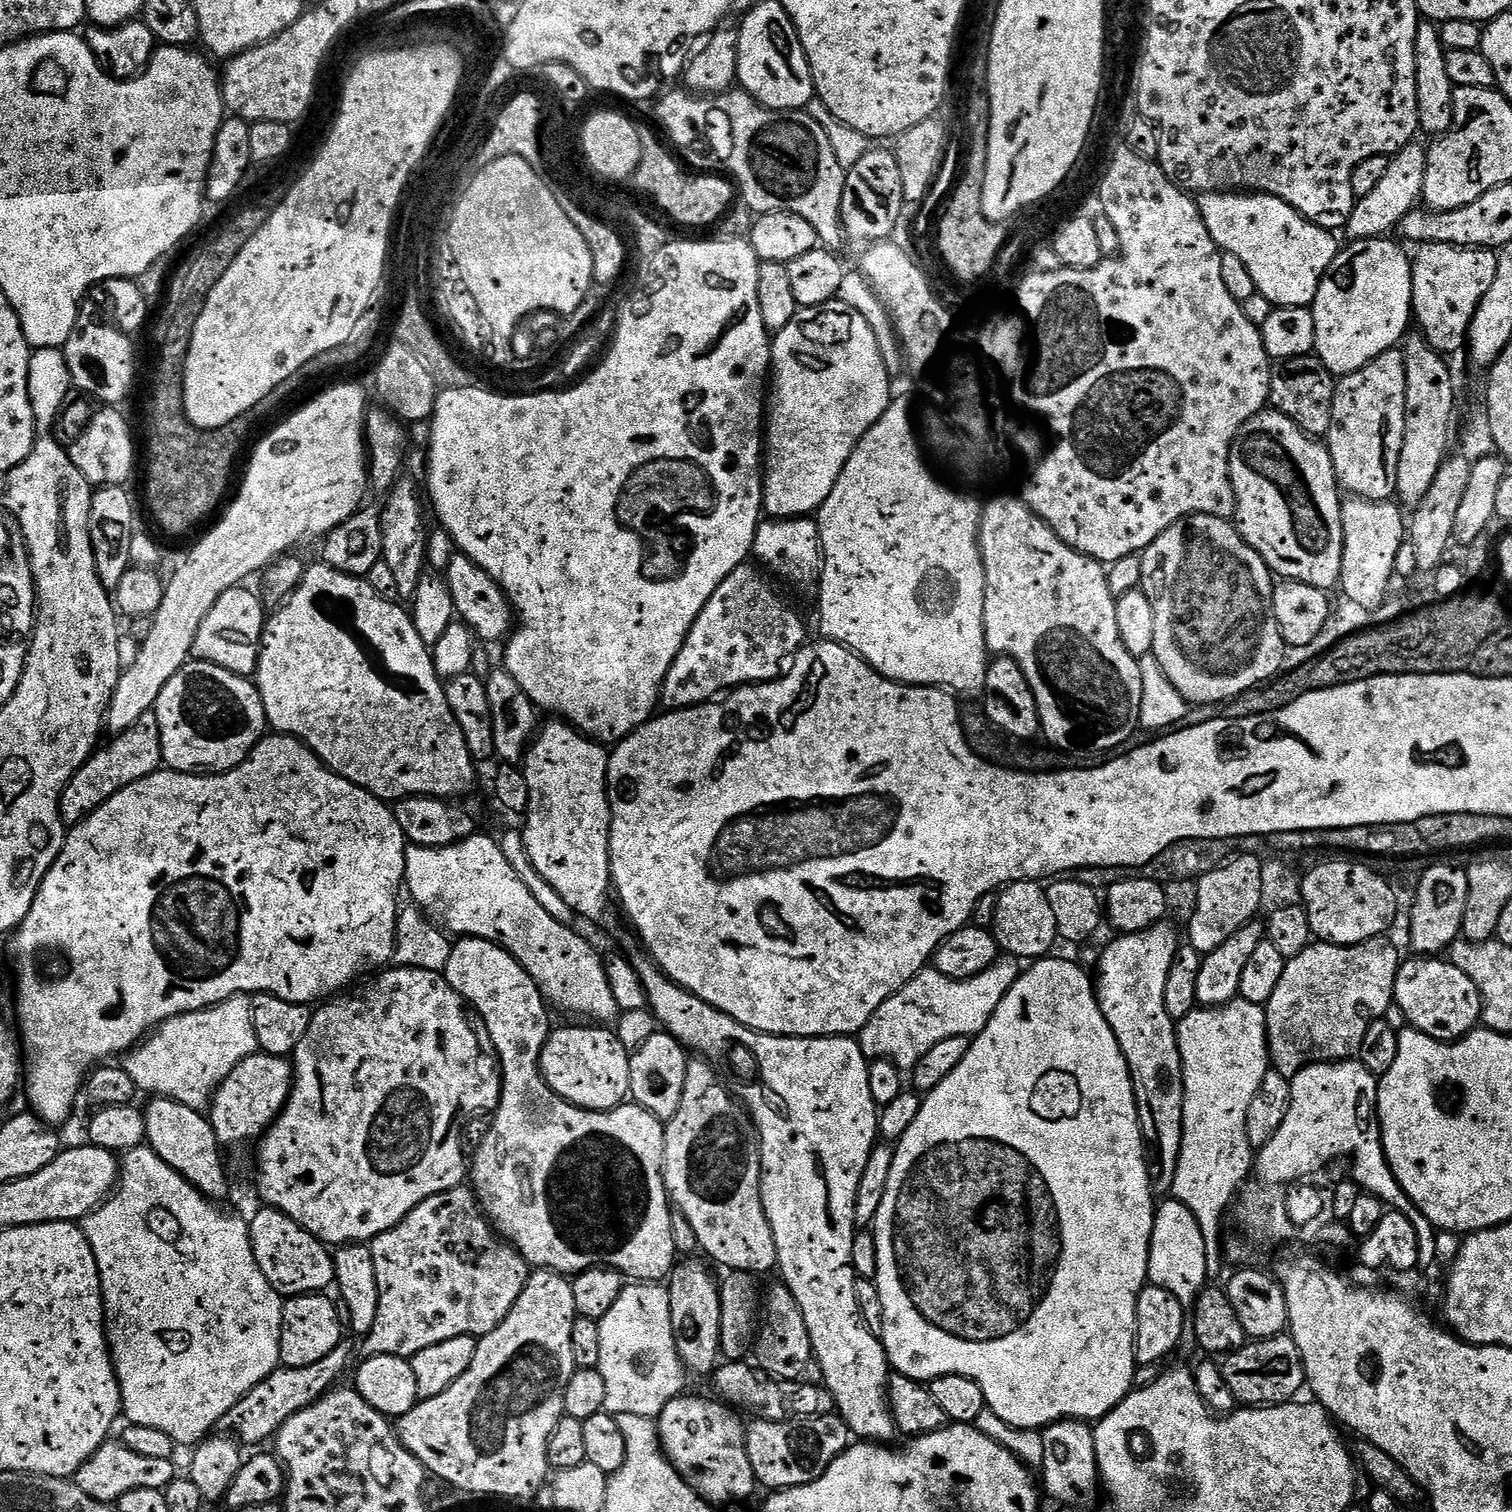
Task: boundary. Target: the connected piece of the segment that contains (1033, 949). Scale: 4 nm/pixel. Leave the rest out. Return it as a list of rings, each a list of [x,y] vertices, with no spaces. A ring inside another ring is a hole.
[[[1020,880],[1016,884],[1007,885],[999,893],[991,931],[996,943],[1009,957],[1025,956],[1025,961],[1028,962],[1047,957],[1057,940],[1054,910],[1050,910],[1047,891],[1034,880]]]

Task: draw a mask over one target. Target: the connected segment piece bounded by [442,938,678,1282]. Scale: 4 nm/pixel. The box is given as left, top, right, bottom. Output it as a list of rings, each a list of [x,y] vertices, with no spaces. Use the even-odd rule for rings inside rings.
[[[460,938],[452,944],[452,953],[450,954],[449,961],[446,962],[446,966],[442,971],[442,975],[447,978],[450,982],[450,986],[454,986],[454,990],[463,999],[464,1003],[471,1006],[474,1009],[475,1015],[479,1016],[483,1020],[486,1030],[490,1034],[490,1042],[494,1046],[496,1051],[496,1058],[498,1061],[498,1067],[500,1070],[500,1075],[502,1077],[502,1083],[500,1086],[500,1102],[495,1105],[494,1113],[496,1112],[496,1117],[492,1120],[492,1129],[484,1136],[484,1141],[480,1144],[480,1149],[476,1152],[476,1161],[471,1161],[470,1164],[470,1184],[476,1193],[477,1200],[480,1201],[489,1221],[494,1225],[497,1233],[501,1237],[507,1238],[514,1245],[517,1252],[528,1261],[529,1265],[536,1270],[547,1270],[549,1272],[559,1272],[561,1274],[579,1274],[585,1272],[588,1268],[599,1268],[601,1266],[606,1268],[613,1268],[615,1272],[620,1272],[629,1281],[632,1282],[664,1282],[669,1279],[672,1275],[673,1268],[676,1267],[678,1263],[678,1253],[674,1244],[674,1231],[671,1230],[671,1216],[673,1214],[674,1208],[670,1203],[670,1197],[666,1186],[664,1185],[664,1129],[665,1125],[662,1123],[658,1117],[654,1114],[650,1114],[645,1110],[645,1108],[640,1107],[639,1104],[635,1102],[625,1102],[617,1106],[617,1108],[611,1108],[609,1112],[595,1112],[594,1110],[586,1110],[585,1108],[579,1108],[574,1106],[570,1101],[563,1100],[563,1098],[557,1093],[553,1092],[552,1088],[548,1083],[544,1081],[543,1074],[540,1073],[540,1055],[544,1052],[544,1047],[548,1041],[550,1035],[550,1027],[548,1028],[548,1012],[550,1013],[549,1005],[544,999],[544,995],[540,993],[540,987],[534,982],[534,978],[530,978],[530,974],[526,974],[526,970],[521,964],[514,959],[514,957],[508,953],[504,948],[500,948],[494,942],[486,942],[482,938]]]

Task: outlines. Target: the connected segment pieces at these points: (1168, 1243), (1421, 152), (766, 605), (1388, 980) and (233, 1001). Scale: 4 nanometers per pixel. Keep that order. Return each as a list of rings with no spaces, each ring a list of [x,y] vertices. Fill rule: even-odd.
[[[1163,1199],[1157,1205],[1155,1225],[1152,1227],[1147,1281],[1153,1287],[1174,1295],[1181,1305],[1188,1308],[1195,1304],[1197,1297],[1207,1287],[1208,1263],[1208,1247],[1193,1212],[1180,1200]]]
[[[1413,142],[1400,148],[1388,161],[1386,175],[1378,182],[1378,187],[1371,194],[1359,197],[1356,209],[1350,214],[1346,229],[1347,239],[1378,240],[1389,235],[1391,230],[1399,229],[1402,218],[1413,212],[1421,203],[1426,182],[1427,147],[1420,142]]]
[[[745,562],[710,594],[660,688],[659,703],[665,709],[693,708],[733,688],[767,684],[784,675],[786,665],[804,647],[809,636],[803,618],[772,589],[771,582],[755,563]]]
[[[1386,936],[1376,937],[1354,945],[1317,941],[1285,961],[1281,981],[1264,1005],[1269,1063],[1274,1072],[1277,1071],[1285,1080],[1291,1080],[1311,1063],[1349,1060],[1359,1055],[1366,1030],[1376,1020],[1383,1019],[1395,1001],[1393,990],[1402,955],[1388,939]]]
[[[247,995],[231,996],[212,1008],[183,1012],[164,1021],[143,1043],[123,1057],[122,1067],[130,1078],[134,1078],[136,1085],[148,1084],[157,1097],[204,1110],[211,1105],[217,1088],[230,1070],[234,1070],[238,1062],[257,1055],[259,1046],[251,999]]]

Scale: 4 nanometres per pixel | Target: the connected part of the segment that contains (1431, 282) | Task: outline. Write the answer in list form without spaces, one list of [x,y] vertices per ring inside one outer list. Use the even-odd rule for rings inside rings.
[[[1426,244],[1412,260],[1412,314],[1420,323],[1423,339],[1441,354],[1465,347],[1474,314],[1486,298],[1498,270],[1497,253],[1479,248],[1456,248],[1452,244]]]

